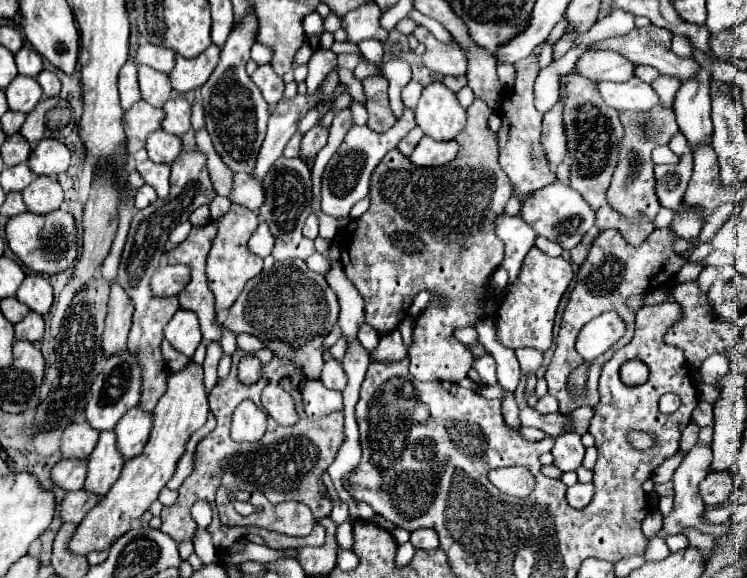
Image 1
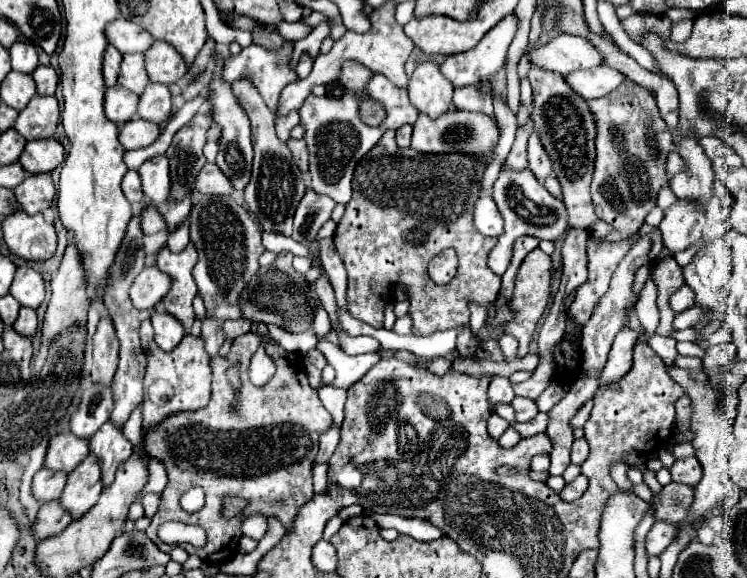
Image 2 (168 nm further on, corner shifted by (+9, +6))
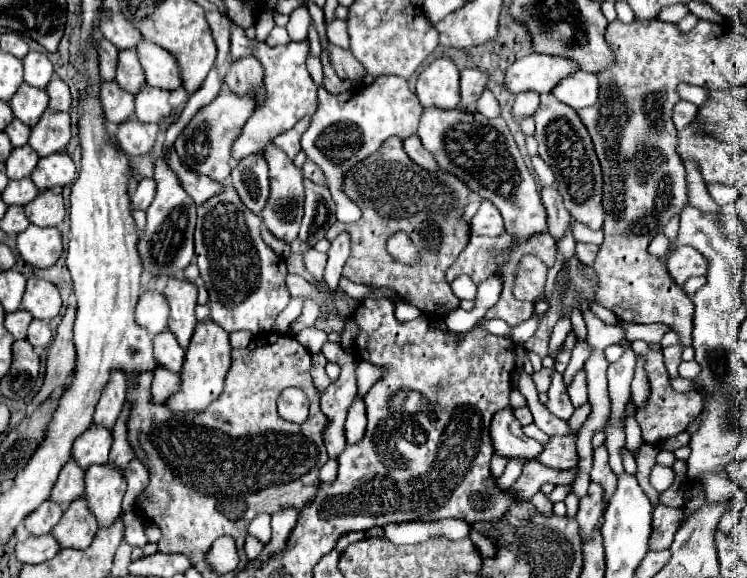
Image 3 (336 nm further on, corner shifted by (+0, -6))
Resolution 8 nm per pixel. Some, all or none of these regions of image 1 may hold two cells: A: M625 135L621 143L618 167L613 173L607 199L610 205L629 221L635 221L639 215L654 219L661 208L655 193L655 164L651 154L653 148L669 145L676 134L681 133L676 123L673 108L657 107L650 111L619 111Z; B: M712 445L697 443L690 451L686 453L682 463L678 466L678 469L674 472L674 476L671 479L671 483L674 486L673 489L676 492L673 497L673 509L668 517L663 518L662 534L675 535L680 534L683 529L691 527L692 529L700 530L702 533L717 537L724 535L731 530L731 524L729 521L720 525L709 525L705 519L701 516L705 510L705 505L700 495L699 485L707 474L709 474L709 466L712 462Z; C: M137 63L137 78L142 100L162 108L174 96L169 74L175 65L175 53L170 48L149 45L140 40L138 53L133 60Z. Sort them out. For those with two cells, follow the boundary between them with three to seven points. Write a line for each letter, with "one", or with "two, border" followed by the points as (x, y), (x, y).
A: one
B: one
C: two, border (137, 65), (145, 64), (168, 75)

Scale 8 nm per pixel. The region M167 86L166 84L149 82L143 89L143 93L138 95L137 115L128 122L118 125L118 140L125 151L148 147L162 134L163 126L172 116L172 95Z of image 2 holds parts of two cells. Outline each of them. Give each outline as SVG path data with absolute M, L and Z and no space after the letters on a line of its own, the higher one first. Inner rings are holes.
M149 82L143 89L143 93L138 95L137 115L145 120L150 120L157 125L165 126L169 118L172 116L172 95L166 84Z
M136 115L128 122L118 125L118 140L125 151L142 149L154 143L162 134L162 129L163 126Z

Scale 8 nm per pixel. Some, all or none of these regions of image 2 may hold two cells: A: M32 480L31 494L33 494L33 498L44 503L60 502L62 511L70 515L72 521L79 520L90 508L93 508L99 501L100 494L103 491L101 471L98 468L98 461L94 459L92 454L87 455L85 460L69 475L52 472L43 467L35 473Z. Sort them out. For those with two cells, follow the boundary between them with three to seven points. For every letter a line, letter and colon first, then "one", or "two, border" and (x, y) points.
A: two, border (67, 475), (63, 488), (58, 501)

